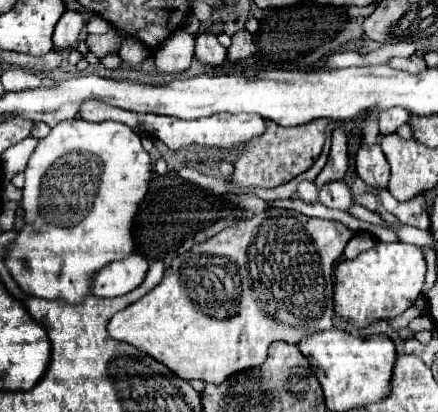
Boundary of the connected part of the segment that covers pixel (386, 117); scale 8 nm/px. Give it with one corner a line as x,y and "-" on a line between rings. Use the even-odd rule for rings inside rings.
390,108
378,114
378,126
380,126
380,136
394,134
402,124
410,120
410,114
402,108

